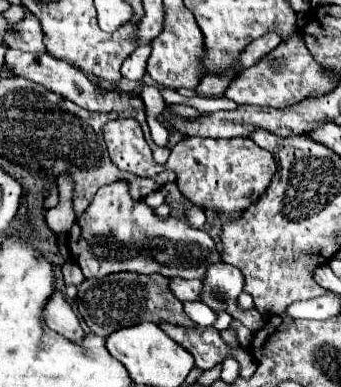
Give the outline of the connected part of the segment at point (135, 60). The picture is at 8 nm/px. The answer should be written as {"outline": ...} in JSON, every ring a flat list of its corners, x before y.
{"outline":[[149,46,135,48,135,52,133,52,133,54,123,62,123,66,121,66,123,78,135,78,135,80,137,80,137,78,143,78,147,58,149,58]]}

